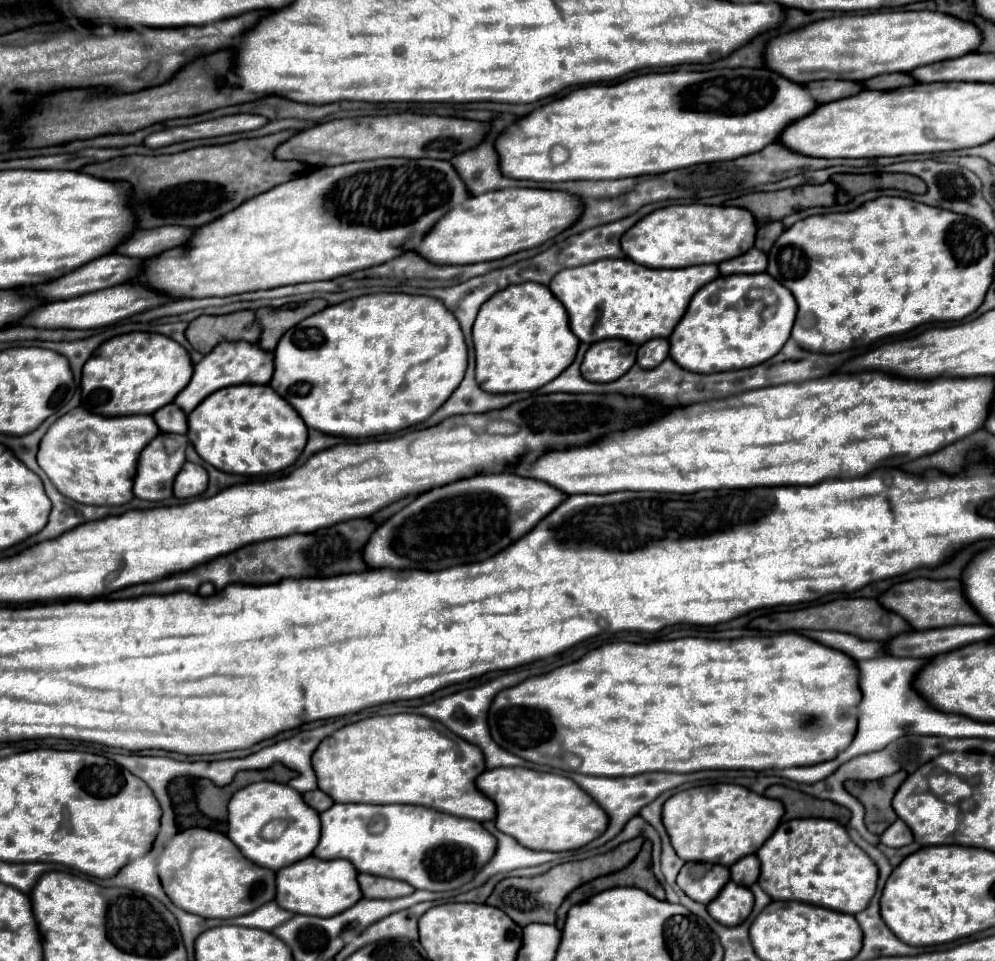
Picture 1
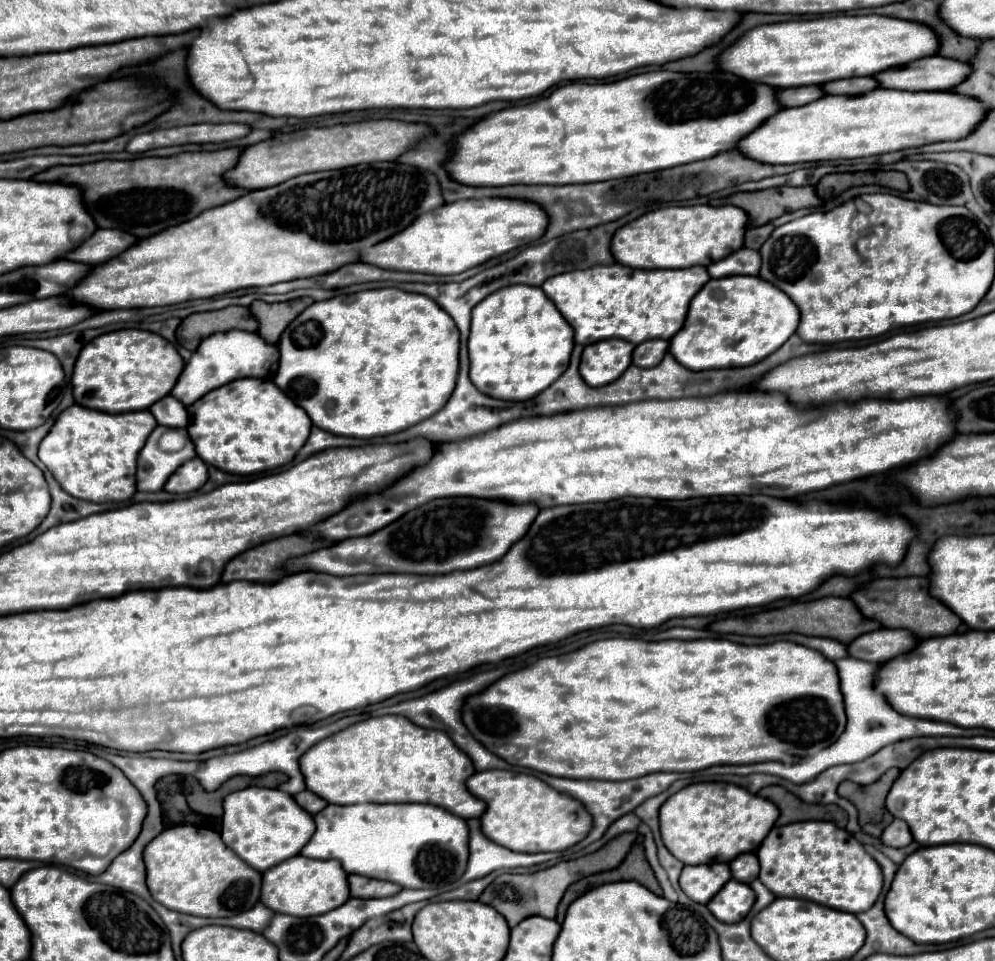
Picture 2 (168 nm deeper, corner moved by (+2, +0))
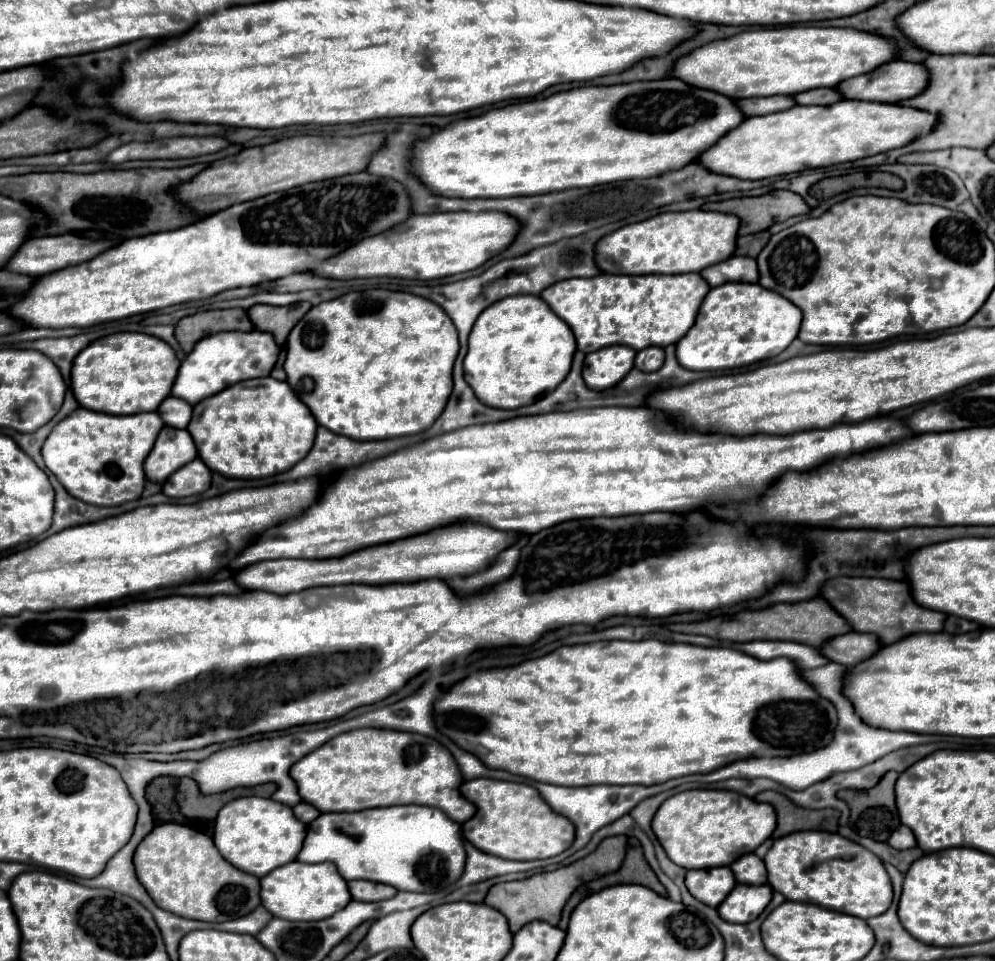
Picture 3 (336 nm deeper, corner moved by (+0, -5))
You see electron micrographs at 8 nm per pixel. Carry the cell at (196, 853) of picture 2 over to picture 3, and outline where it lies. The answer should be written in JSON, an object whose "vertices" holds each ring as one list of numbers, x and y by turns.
{"vertices":[[157,824,135,848,133,864,137,880,149,892,153,902,159,908,183,918,225,922,231,918,241,918,261,904,259,880,251,874,239,872,235,866,223,860,219,850,215,850,211,836,185,824]]}

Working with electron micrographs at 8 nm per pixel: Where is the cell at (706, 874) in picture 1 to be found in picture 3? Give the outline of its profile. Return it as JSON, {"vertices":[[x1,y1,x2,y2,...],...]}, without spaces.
{"vertices":[[719,866,705,870,689,870,685,884,691,896,695,896,699,902,711,908,717,908,737,882,727,866]]}

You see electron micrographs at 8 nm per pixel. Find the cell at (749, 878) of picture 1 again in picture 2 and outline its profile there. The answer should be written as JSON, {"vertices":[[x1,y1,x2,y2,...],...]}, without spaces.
{"vertices":[[743,853,743,855,735,857,729,863,729,867,731,867,733,879,741,881,741,883,751,883,759,875,759,861,757,861,755,853]]}

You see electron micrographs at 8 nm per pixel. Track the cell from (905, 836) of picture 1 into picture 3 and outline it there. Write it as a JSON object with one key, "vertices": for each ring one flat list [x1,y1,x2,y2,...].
{"vertices":[[899,826,893,834,891,834,891,838,887,840,893,848,897,848,897,850,909,850,909,848,913,848,915,844,917,844,917,840,915,840,915,834,907,828,907,826]]}

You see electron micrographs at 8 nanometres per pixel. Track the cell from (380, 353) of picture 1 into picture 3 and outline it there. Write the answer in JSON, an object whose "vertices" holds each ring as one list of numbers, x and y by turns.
{"vertices":[[363,290,321,302,305,314,287,338,287,382,307,404,317,424,355,440,387,440,417,434,435,422,451,394,451,370,459,340,451,318,435,302,409,292]]}

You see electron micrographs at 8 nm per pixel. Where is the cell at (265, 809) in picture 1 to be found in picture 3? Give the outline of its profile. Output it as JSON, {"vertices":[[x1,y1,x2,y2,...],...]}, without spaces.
{"vertices":[[237,798,225,804,217,818,213,830,213,842,221,856,233,864,237,870,247,874,269,874,277,866,293,862,303,846,305,826,293,816,289,806,283,806,269,798]]}

